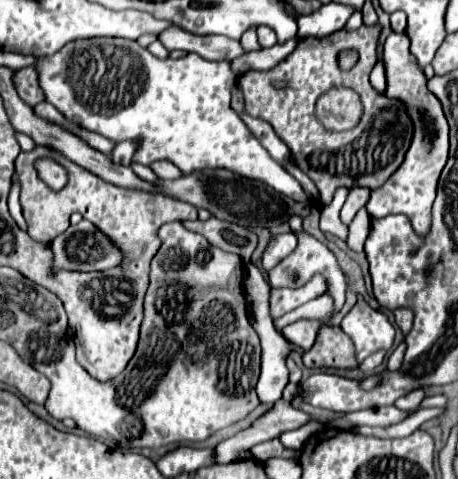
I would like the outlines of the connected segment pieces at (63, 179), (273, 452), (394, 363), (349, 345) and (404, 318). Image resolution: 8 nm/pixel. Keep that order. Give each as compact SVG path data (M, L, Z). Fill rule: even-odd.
M51 158L35 160L35 170L51 186L51 190L61 190L63 184L67 184L67 170Z
M279 438L269 440L269 442L261 442L261 444L253 446L251 452L253 452L253 456L255 456L259 462L265 462L267 458L273 458L273 456L279 456L279 458L297 458L297 450L285 448Z
M403 341L395 348L393 354L391 354L391 356L389 356L389 360L387 360L387 368L389 368L389 370L397 371L401 368L405 350L406 344Z
M323 324L319 328L315 344L303 352L303 364L307 368L321 368L321 366L333 366L333 368L355 368L355 348L349 336L341 330L341 326Z
M395 308L393 316L395 316L395 322L399 324L399 328L403 332L411 330L411 324L413 324L413 310L411 308Z

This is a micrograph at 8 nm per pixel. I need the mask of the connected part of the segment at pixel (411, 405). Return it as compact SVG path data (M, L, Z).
M411 390L411 392L405 394L403 398L399 398L399 400L395 402L395 406L401 408L401 410L415 410L421 400L423 400L423 390Z

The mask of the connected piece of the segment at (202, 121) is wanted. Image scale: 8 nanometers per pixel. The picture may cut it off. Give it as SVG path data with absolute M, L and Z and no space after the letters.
M83 38L71 40L71 44L65 44L55 54L41 56L35 62L35 70L39 74L39 86L45 94L45 102L53 104L69 122L87 126L87 130L115 142L137 140L139 148L133 156L135 162L149 166L155 160L171 160L185 174L203 168L231 168L239 176L263 180L295 202L309 200L301 184L269 156L239 114L231 108L231 88L235 86L237 76L233 74L229 62L211 62L199 54L187 54L179 60L159 60L135 40Z

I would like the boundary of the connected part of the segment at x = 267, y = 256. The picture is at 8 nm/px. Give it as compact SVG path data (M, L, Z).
M293 232L289 234L273 234L273 238L269 240L263 258L261 258L261 268L263 270L271 270L277 262L281 262L285 256L289 256L297 246L297 238Z

